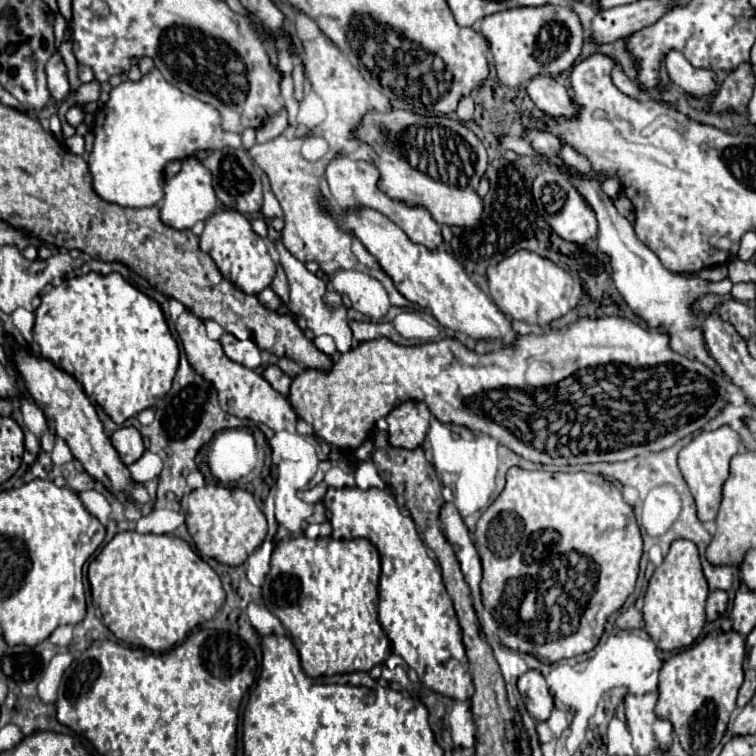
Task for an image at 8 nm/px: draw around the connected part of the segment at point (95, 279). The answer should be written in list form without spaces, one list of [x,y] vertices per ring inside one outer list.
[[[89,272],[85,276],[65,280],[43,294],[41,304],[35,310],[33,340],[41,348],[41,356],[51,360],[59,370],[71,374],[83,386],[85,394],[95,400],[115,424],[123,424],[141,410],[155,406],[155,402],[169,392],[179,368],[179,346],[169,332],[161,306],[125,282],[117,272],[107,276]]]

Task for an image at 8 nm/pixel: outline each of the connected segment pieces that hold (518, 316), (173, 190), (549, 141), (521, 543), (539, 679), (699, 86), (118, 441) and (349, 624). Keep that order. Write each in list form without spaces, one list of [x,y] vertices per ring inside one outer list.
[[[519,250],[503,258],[497,266],[489,266],[487,278],[489,294],[493,302],[499,306],[499,310],[511,316],[513,320],[521,320],[527,324],[547,326],[551,320],[561,318],[571,308],[575,308],[581,298],[581,286],[575,284],[563,268],[527,250]]]
[[[187,158],[183,160],[183,168],[179,170],[179,174],[165,184],[161,220],[175,230],[187,230],[195,222],[207,220],[215,212],[215,204],[217,204],[217,198],[211,184],[211,172],[203,164],[199,164],[197,158]]]
[[[523,130],[521,136],[523,136],[525,140],[529,140],[537,152],[541,152],[543,156],[547,156],[547,158],[549,158],[551,162],[555,162],[557,166],[561,166],[561,172],[563,172],[563,162],[555,156],[555,154],[559,152],[559,148],[563,146],[557,136],[553,136],[553,134],[549,134],[549,132],[537,132],[537,130]]]
[[[511,468],[507,472],[505,490],[481,514],[477,528],[475,528],[475,544],[477,544],[481,564],[483,564],[481,598],[483,598],[485,608],[493,614],[493,618],[499,626],[501,644],[511,650],[531,654],[545,664],[573,658],[573,656],[589,652],[597,646],[607,618],[613,612],[617,612],[625,604],[627,596],[635,590],[635,582],[637,582],[637,574],[639,574],[639,560],[643,554],[643,540],[641,540],[641,532],[637,526],[633,508],[623,500],[621,490],[615,484],[607,482],[603,476],[595,476],[595,474],[587,474],[587,472],[547,472],[547,470],[521,470],[521,468]]]
[[[529,670],[527,674],[523,674],[519,678],[517,686],[519,686],[523,702],[529,710],[529,714],[535,718],[535,722],[545,722],[551,716],[555,704],[553,704],[553,696],[549,694],[543,674],[537,670]]]
[[[671,50],[667,54],[665,68],[667,68],[667,74],[669,74],[671,82],[675,82],[679,88],[683,88],[685,94],[689,94],[693,98],[711,96],[717,88],[715,72],[691,66],[687,62],[687,58],[677,50]]]
[[[119,428],[113,436],[111,436],[111,442],[113,446],[117,448],[121,460],[129,466],[133,462],[137,462],[143,452],[145,452],[145,446],[143,446],[143,436],[137,428]]]
[[[299,536],[281,540],[275,546],[271,556],[271,570],[263,588],[263,602],[291,634],[307,676],[319,678],[357,670],[369,672],[373,666],[383,664],[389,658],[391,642],[377,620],[379,572],[379,552],[369,540],[363,538],[333,540],[331,536],[327,536],[309,540],[305,536]]]

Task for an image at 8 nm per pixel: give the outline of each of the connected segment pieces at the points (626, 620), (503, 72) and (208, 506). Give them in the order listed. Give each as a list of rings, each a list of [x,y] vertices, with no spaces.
[[[629,606],[627,610],[623,610],[615,622],[619,628],[643,628],[645,622],[643,622],[643,614],[635,608],[635,606]]]
[[[545,4],[543,8],[511,8],[497,12],[481,20],[481,34],[489,40],[497,78],[505,86],[523,86],[537,74],[557,76],[569,70],[583,46],[583,24],[573,6]]]
[[[207,484],[187,496],[185,522],[199,554],[215,558],[227,566],[241,566],[267,536],[265,516],[255,504],[253,494],[241,488],[225,488],[219,484]]]

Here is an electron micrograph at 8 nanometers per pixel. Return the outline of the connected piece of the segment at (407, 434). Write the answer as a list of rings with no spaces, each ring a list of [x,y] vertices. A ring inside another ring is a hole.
[[[409,400],[395,406],[389,416],[389,442],[395,448],[415,450],[425,442],[425,434],[431,422],[431,412],[425,402]]]

